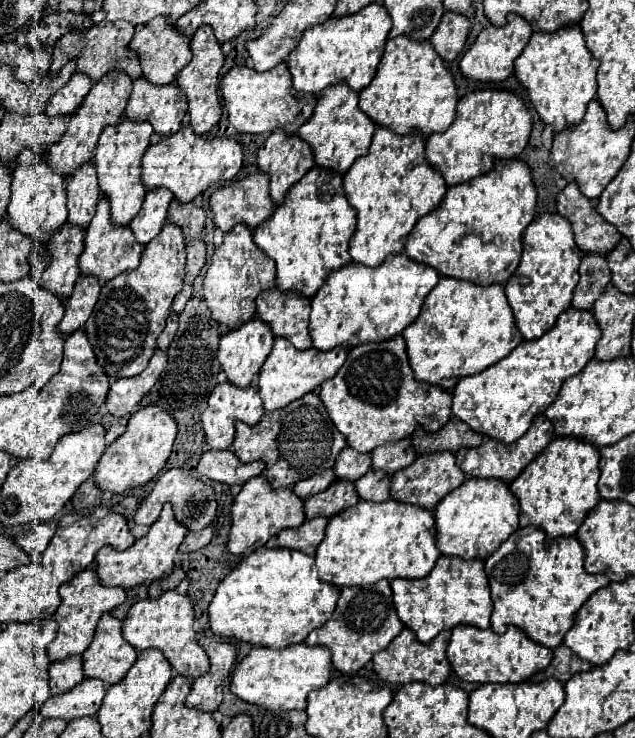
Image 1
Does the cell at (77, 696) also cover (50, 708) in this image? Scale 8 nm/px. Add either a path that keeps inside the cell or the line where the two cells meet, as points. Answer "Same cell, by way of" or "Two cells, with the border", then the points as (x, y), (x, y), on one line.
Same cell, by way of (63, 707)

